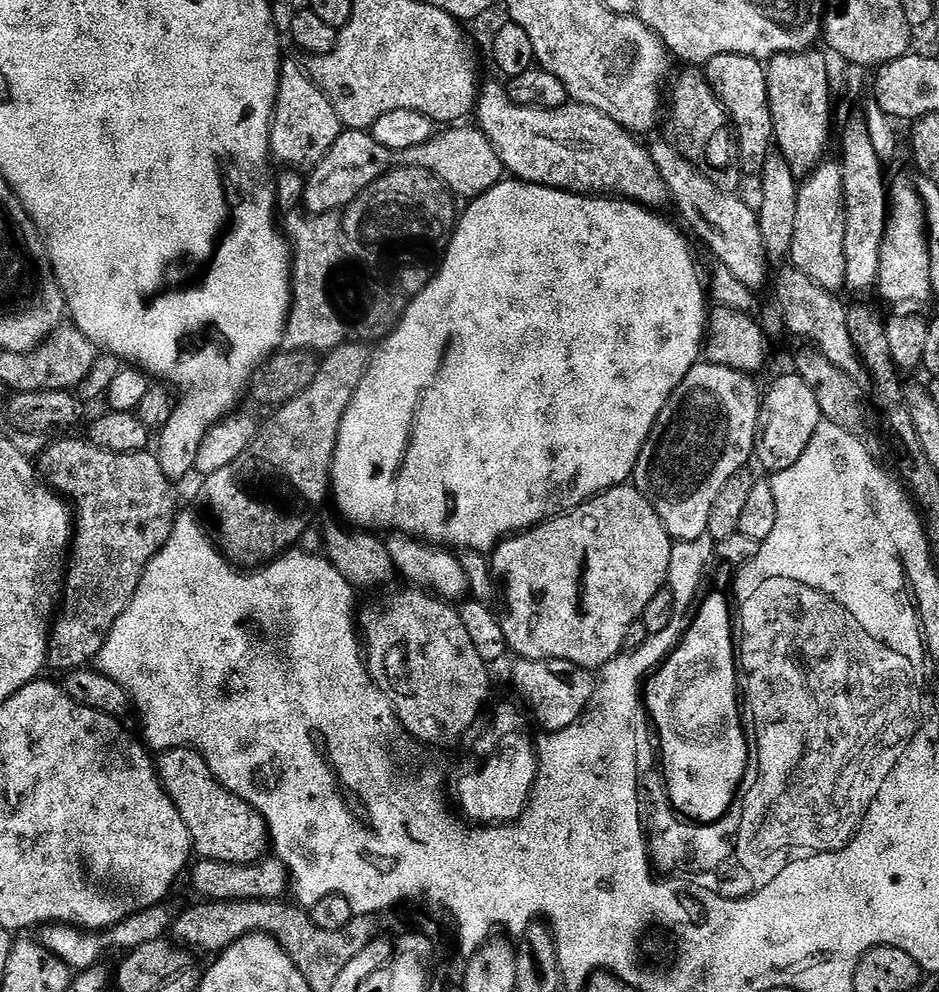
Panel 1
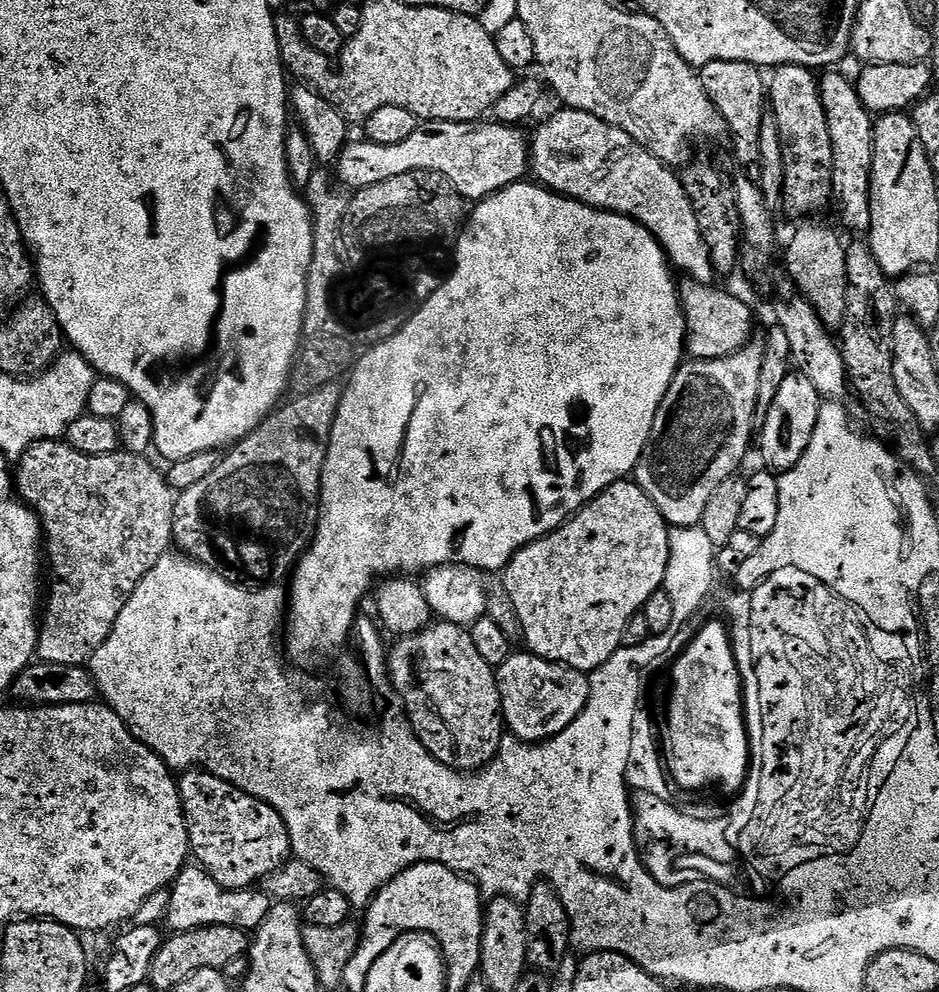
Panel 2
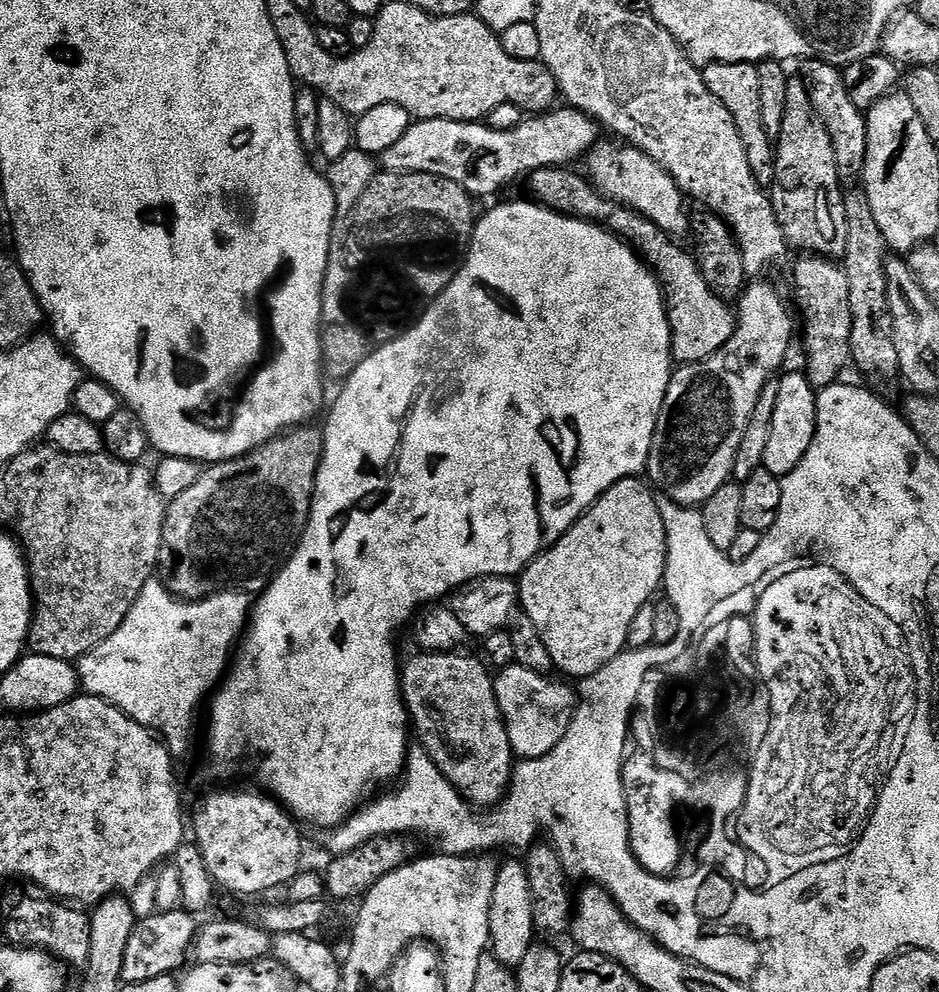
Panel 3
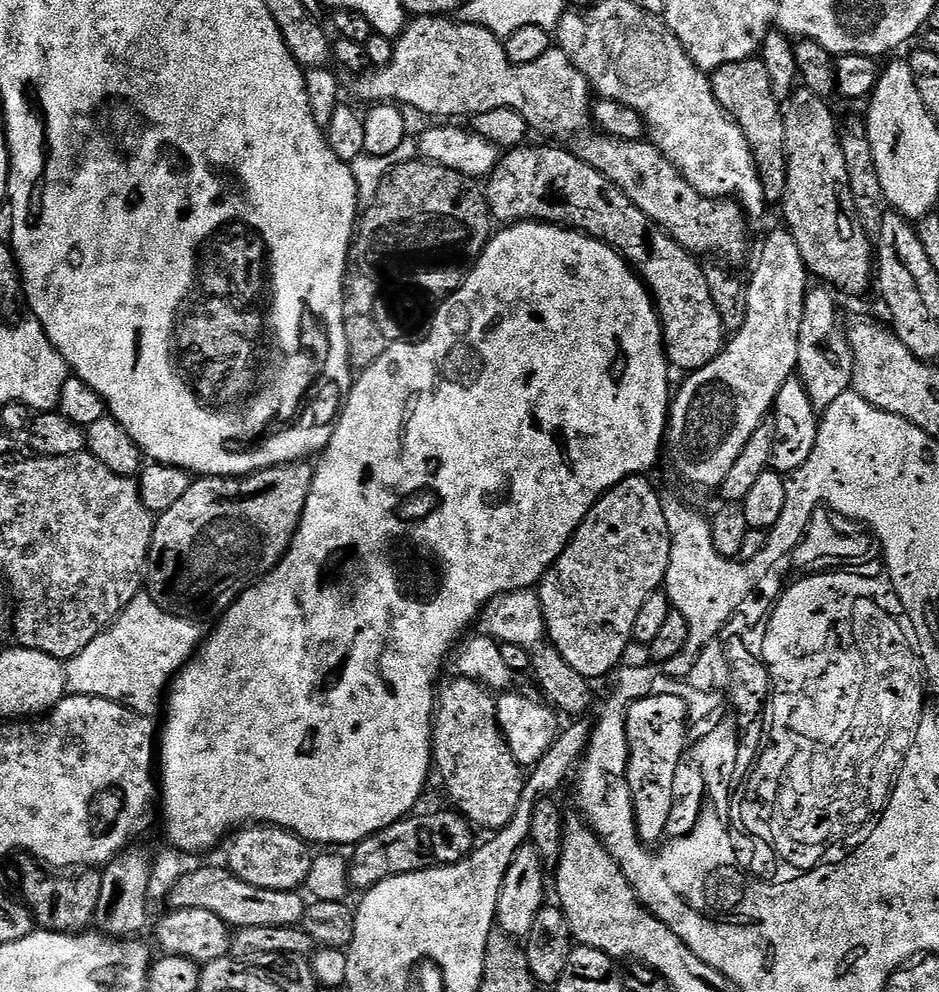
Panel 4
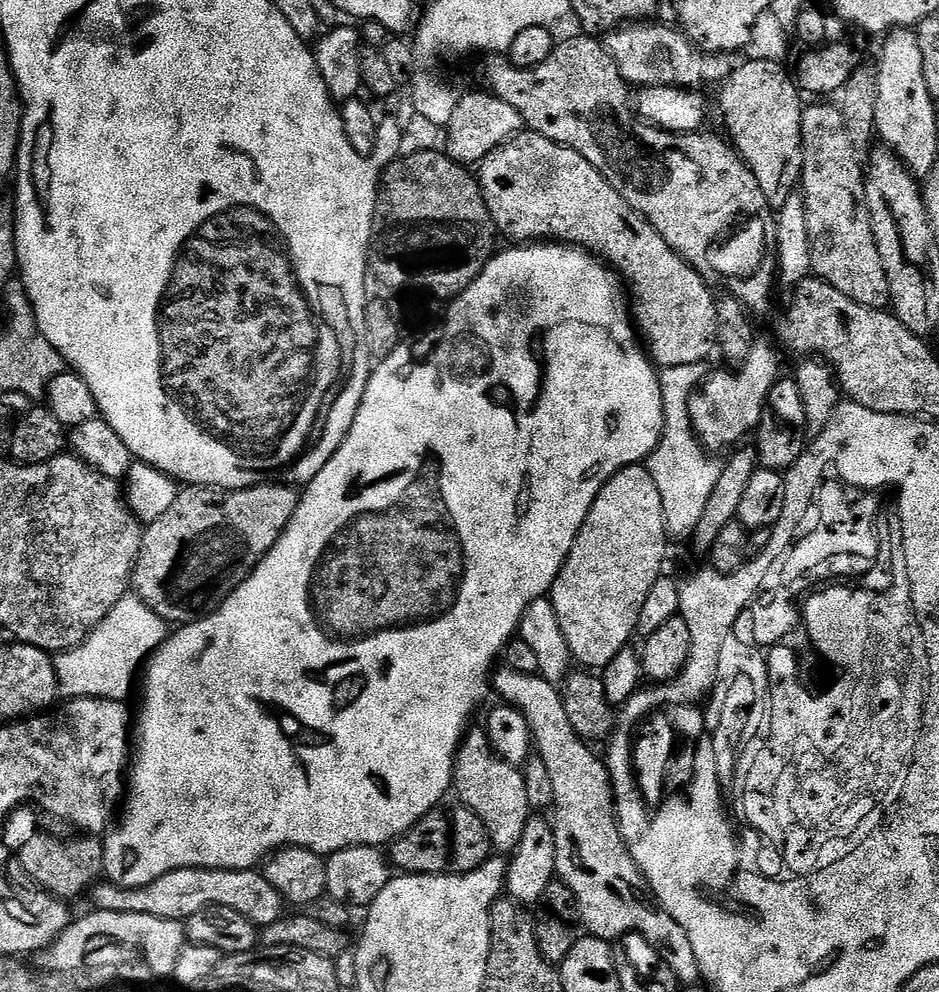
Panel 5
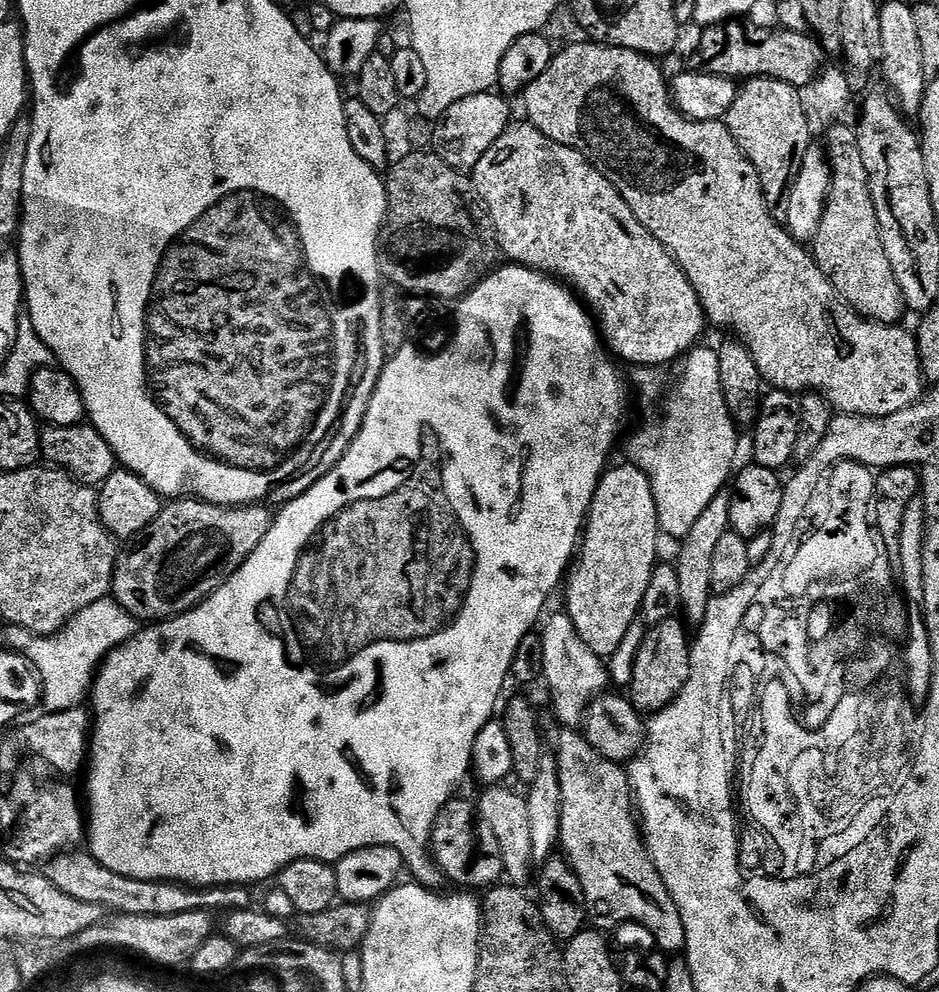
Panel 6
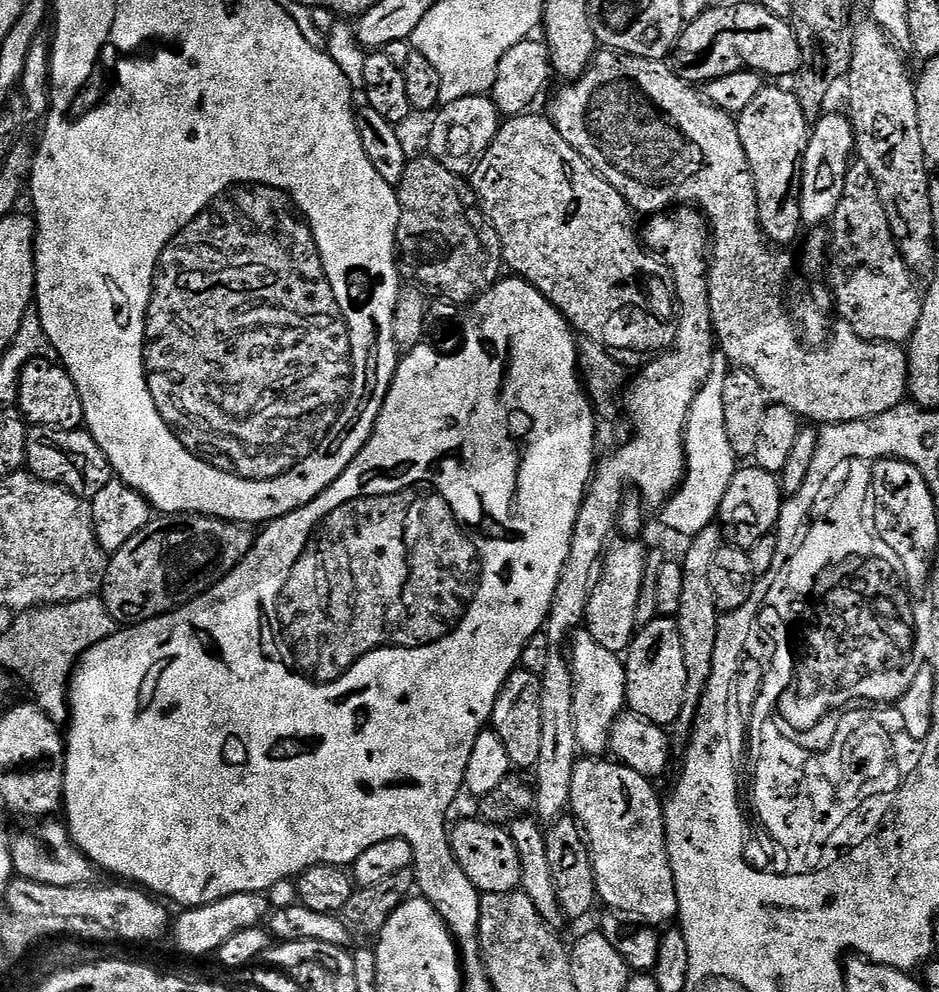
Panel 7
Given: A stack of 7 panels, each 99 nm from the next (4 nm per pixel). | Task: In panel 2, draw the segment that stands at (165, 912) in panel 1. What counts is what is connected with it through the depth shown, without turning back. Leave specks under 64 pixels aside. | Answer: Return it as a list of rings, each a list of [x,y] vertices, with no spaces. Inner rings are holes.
[[[188,864],[180,869],[170,886],[169,894],[166,924],[173,933],[189,932],[208,925],[233,925],[235,929],[255,932],[273,906],[270,895],[263,889],[222,888],[207,871],[196,864]]]

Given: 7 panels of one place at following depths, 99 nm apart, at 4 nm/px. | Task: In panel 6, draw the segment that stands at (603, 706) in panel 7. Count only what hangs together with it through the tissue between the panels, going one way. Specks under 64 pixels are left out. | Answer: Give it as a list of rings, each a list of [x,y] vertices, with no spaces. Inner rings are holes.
[[[560,610],[550,616],[543,621],[542,631],[539,633],[543,661],[546,669],[550,670],[546,683],[548,682],[548,688],[552,691],[552,708],[561,720],[559,723],[565,728],[576,730],[583,725],[588,705],[607,689],[606,686],[609,687],[609,665],[601,656],[594,654],[594,650],[590,650],[590,646],[586,646],[582,638],[578,638],[578,630],[574,630],[574,622],[567,611]]]

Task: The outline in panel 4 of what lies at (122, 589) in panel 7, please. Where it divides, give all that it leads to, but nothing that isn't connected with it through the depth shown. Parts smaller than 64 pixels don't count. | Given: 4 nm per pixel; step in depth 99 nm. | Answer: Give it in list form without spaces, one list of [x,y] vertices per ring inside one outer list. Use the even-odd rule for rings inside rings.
[[[297,462],[275,464],[248,476],[193,479],[190,490],[182,494],[182,499],[155,517],[152,545],[148,551],[146,595],[162,610],[187,620],[223,614],[240,597],[242,586],[255,581],[261,573],[271,572],[288,553],[310,498],[313,475],[311,463]]]

